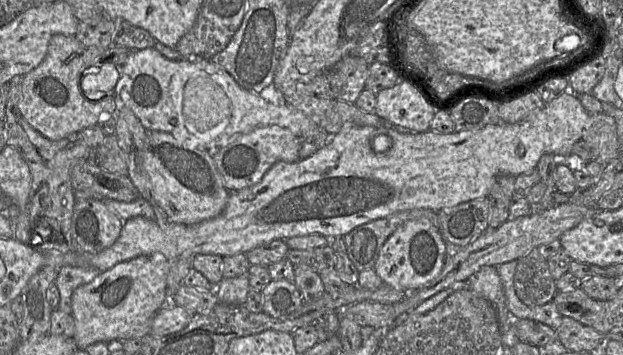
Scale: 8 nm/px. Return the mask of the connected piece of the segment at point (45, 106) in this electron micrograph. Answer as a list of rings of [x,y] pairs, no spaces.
[[[52,36],[43,62],[26,74],[22,81],[19,110],[32,128],[47,139],[56,141],[94,126],[104,117],[117,115],[120,103],[115,97],[93,95],[100,92],[93,92],[85,85],[87,93],[93,98],[90,99],[80,87],[84,71],[97,65],[104,50],[105,48],[85,46],[75,36]]]

